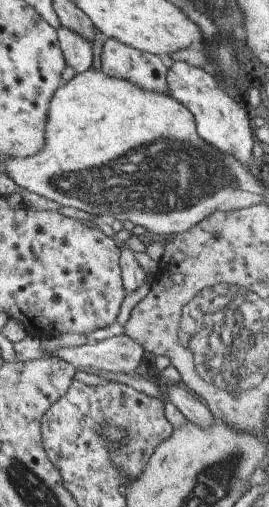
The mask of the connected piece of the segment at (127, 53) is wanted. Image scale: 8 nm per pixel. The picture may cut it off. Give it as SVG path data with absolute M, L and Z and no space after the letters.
M107 38L103 43L100 53L100 70L109 77L120 77L121 79L134 83L144 90L167 92L166 69L167 62L162 56L126 46L119 40Z

